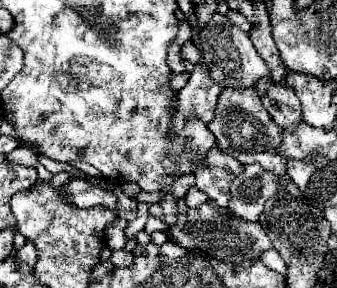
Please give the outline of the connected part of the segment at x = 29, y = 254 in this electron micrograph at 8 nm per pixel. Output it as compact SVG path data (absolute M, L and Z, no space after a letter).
M26 241L26 245L16 251L16 257L20 261L24 261L30 269L34 269L34 265L36 265L36 247L30 241Z

